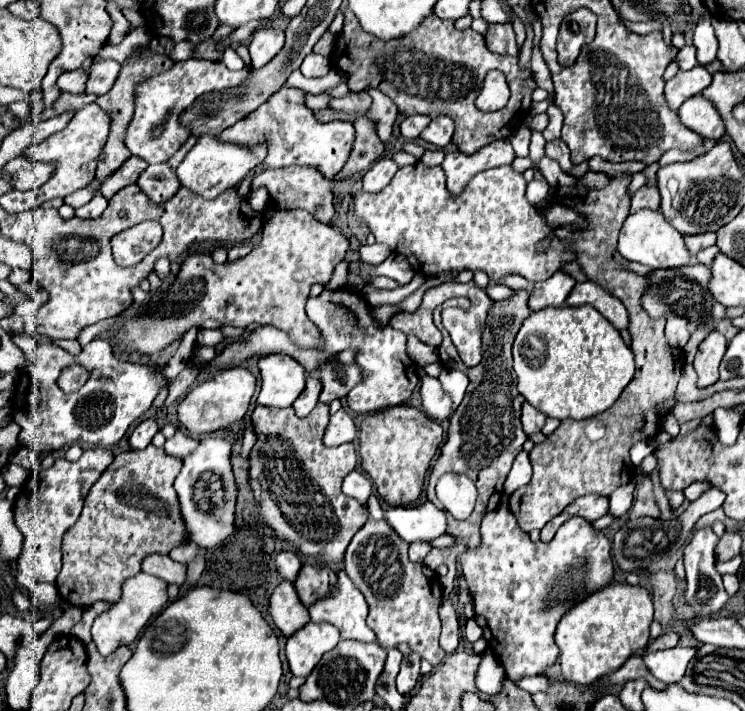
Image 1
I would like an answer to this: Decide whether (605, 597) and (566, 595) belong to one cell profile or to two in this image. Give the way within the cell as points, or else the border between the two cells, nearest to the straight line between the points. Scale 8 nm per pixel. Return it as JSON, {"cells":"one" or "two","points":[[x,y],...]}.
{"cells":"two","points":[[564,615],[571,611],[577,603],[580,603],[580,600],[584,600],[586,596],[592,595],[596,590],[603,588],[606,584],[613,581]]}

